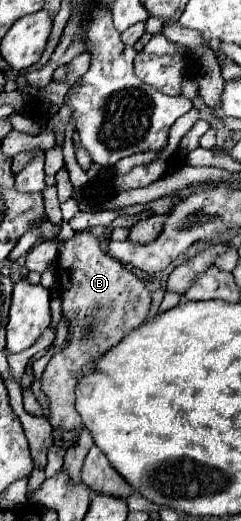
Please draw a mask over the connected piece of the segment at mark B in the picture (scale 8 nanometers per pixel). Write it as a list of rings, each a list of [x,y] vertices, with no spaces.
[[[77,232],[65,240],[57,260],[59,284],[63,288],[63,314],[69,318],[69,346],[55,354],[43,372],[43,392],[51,406],[51,426],[83,428],[81,416],[75,410],[75,384],[83,374],[89,374],[95,360],[111,350],[119,340],[141,326],[147,318],[151,294],[145,284],[127,270],[121,262],[103,252],[101,242],[91,232]]]

